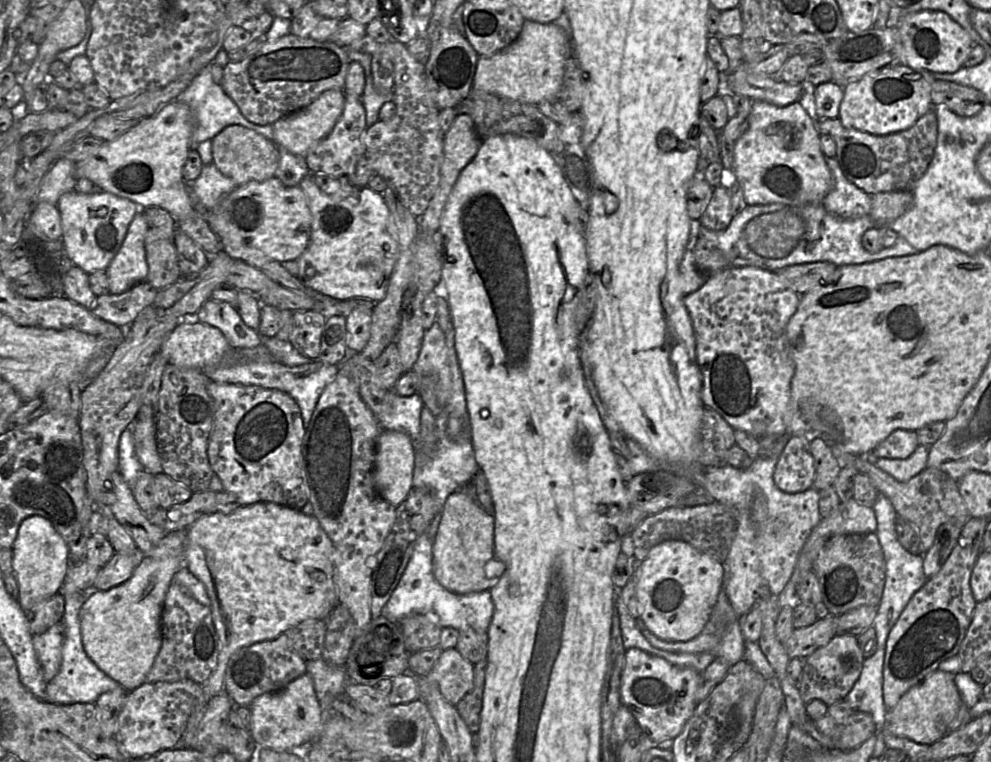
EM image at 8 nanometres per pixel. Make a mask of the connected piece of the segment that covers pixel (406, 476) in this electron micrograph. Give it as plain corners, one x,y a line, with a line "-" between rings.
381,430
373,479
377,492
396,508
413,491
415,452
415,443
408,434

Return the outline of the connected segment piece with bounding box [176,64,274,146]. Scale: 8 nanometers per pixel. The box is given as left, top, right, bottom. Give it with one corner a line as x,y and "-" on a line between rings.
207,64
193,79
189,86
176,98
176,100
187,104
192,112
192,145
195,146
206,139
212,140
214,136
230,125
244,126
273,141
274,133
272,125
259,125
249,121
242,114
237,104
224,92
221,86
214,81
209,65
210,64

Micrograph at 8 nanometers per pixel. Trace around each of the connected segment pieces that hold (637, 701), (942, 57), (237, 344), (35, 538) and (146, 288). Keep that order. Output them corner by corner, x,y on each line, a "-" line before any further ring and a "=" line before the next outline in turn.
629,648
625,651
622,671
621,702
632,713
643,732
657,744
674,739
681,733
698,704
696,692
700,680
701,673
694,669
675,666
639,648
=
924,10
904,15
897,24
902,40
902,65
931,73
955,73
970,55
974,42
947,13
=
207,300
194,318
220,330
232,349
252,349
264,343
258,331
247,326
236,308
227,302
=
34,515
21,522
12,549
19,604
27,612
36,603
60,591
68,567
68,547
49,520
=
146,279
118,295
97,296
89,310
102,320
128,328
144,308
153,304
157,291

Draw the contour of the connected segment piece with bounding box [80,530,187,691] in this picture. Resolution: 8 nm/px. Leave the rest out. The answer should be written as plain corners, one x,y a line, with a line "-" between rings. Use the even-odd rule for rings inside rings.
186,530
166,533
160,543
148,555
144,555
127,581
109,590
93,591
87,596
81,607
80,629
85,653
100,670
127,691
132,691
145,682
161,648
161,615
164,600
172,583
173,575
185,564
184,547
186,540

